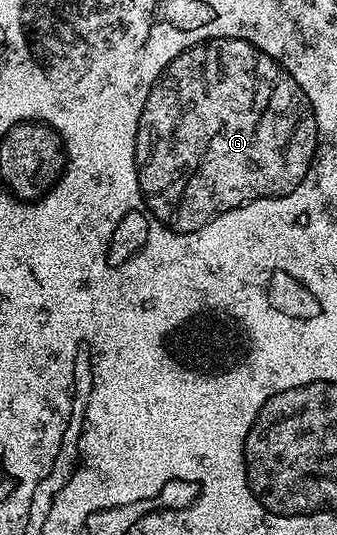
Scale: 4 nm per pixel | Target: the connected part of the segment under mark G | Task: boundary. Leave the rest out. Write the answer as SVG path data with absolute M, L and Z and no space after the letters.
M201 36L201 40L193 40L193 44L185 44L185 48L177 48L177 52L173 52L173 56L169 56L169 60L165 60L165 64L161 64L161 72L157 72L157 76L153 76L153 81L147 87L149 92L145 92L145 100L141 100L141 112L137 112L137 121L135 121L133 127L133 180L137 180L137 196L141 200L141 209L149 216L149 220L153 220L153 224L157 224L157 228L170 228L172 232L179 234L194 232L203 226L207 226L207 222L211 222L219 214L223 214L232 208L249 204L253 200L266 200L272 196L291 194L291 190L295 190L295 186L299 186L299 182L303 182L303 178L309 173L309 168L313 164L313 157L317 154L317 119L313 113L311 102L307 98L307 94L303 94L303 86L299 86L299 82L295 82L295 78L291 78L289 71L271 53L265 52L265 48L261 48L261 44L256 44L254 40L248 40L246 36Z

